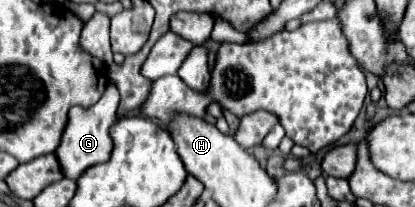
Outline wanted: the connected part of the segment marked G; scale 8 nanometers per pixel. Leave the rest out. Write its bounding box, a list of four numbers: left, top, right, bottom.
[56,84,120,178]

